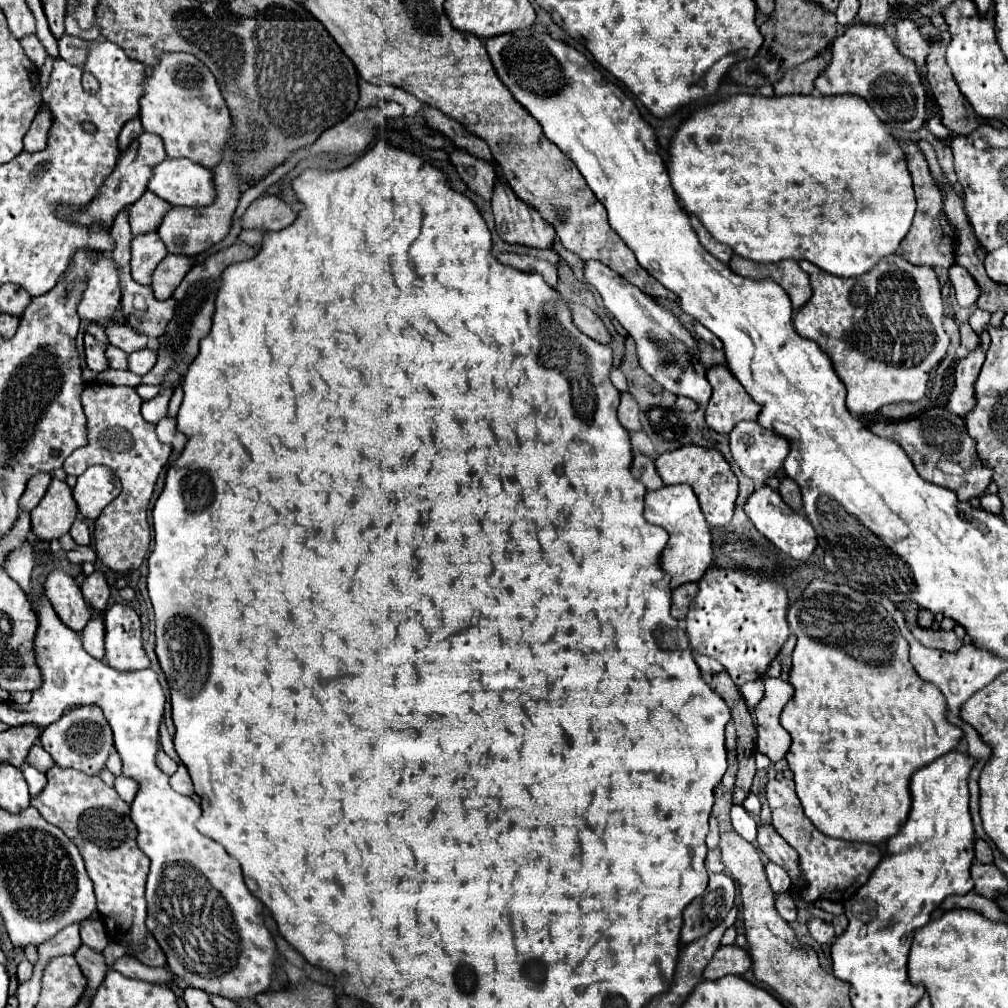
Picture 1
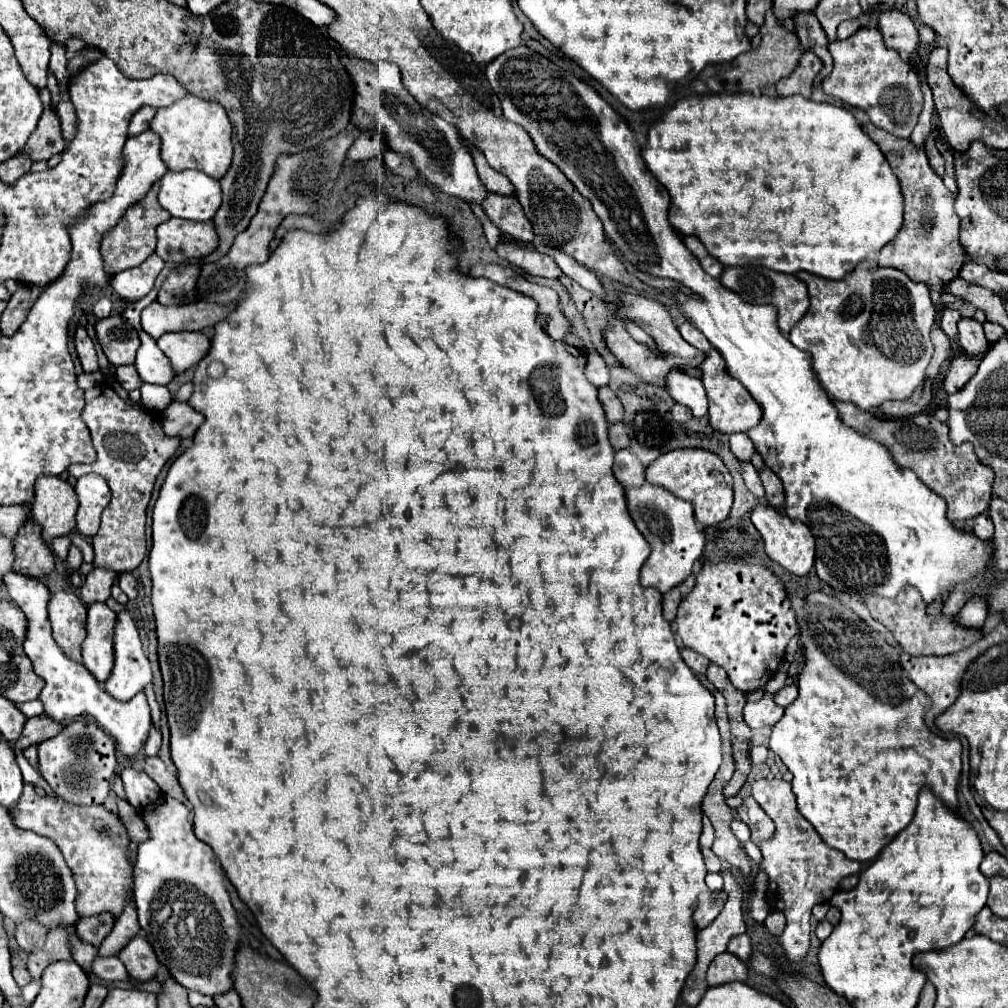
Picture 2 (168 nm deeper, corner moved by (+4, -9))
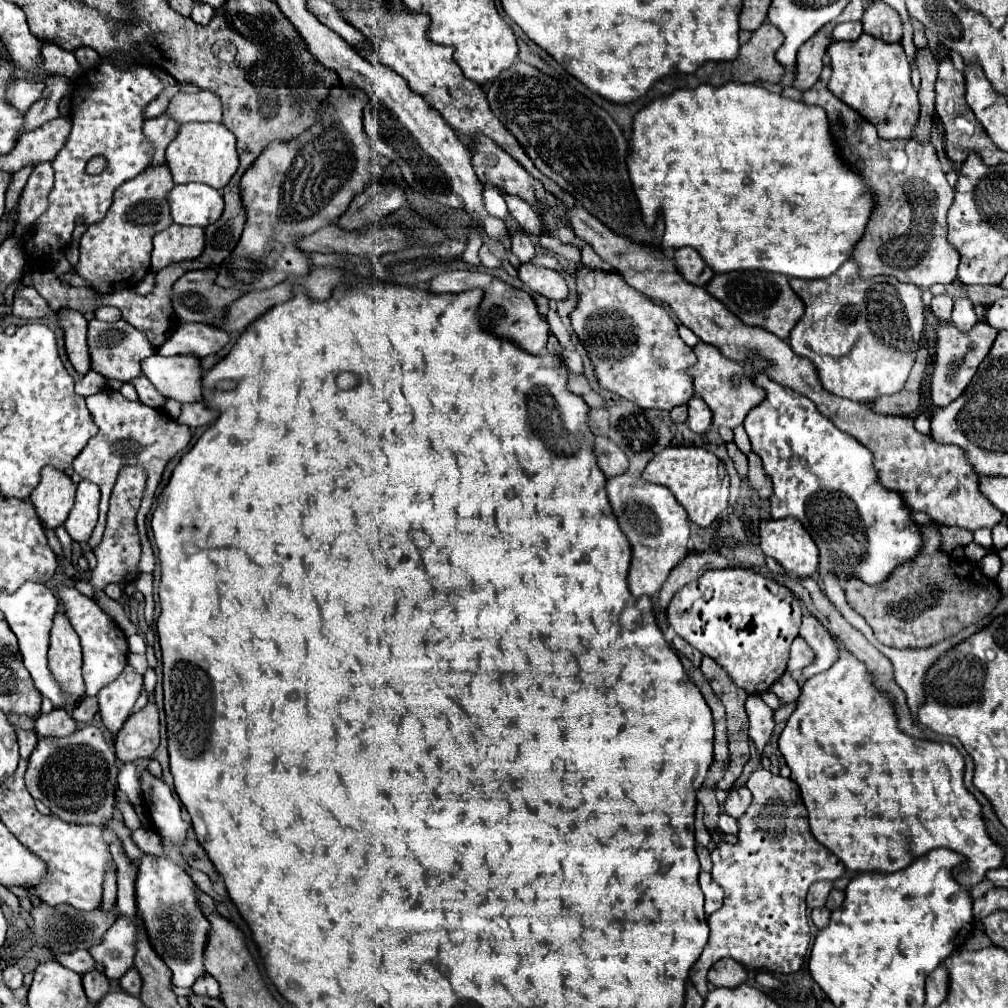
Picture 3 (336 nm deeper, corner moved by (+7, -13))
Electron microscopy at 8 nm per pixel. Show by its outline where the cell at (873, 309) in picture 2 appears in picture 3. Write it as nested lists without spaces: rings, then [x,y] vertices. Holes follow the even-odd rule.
[[[853,258],[825,280],[789,278],[789,284],[805,302],[805,314],[791,330],[789,344],[795,354],[815,364],[827,392],[861,404],[901,392],[925,328],[925,306],[917,286],[901,284],[893,276],[863,280]]]

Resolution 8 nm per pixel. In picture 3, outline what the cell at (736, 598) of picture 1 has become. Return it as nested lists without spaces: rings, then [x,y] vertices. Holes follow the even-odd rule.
[[[725,568],[709,570],[699,580],[689,582],[685,588],[681,588],[667,608],[667,618],[671,628],[683,640],[687,640],[701,654],[711,656],[717,664],[721,664],[735,680],[735,684],[747,690],[747,694],[763,694],[781,678],[787,668],[789,646],[799,636],[801,606],[795,594],[773,578],[761,576],[751,568]]]

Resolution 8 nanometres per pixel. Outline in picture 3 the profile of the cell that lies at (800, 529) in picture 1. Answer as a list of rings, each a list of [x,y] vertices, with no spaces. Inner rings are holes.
[[[797,518],[761,522],[759,538],[765,556],[775,558],[787,574],[805,578],[817,572],[817,544]]]

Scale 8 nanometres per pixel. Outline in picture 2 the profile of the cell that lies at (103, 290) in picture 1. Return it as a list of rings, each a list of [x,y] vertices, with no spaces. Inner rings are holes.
[[[98,296],[94,306],[92,306],[92,312],[96,314],[96,318],[106,318],[112,314],[112,298],[110,296]]]

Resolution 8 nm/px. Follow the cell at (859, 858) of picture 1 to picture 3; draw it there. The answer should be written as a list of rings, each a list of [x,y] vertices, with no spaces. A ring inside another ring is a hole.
[[[757,768],[747,784],[753,802],[737,820],[737,842],[719,842],[711,852],[713,878],[725,892],[723,906],[709,916],[709,944],[693,964],[689,976],[701,996],[707,996],[707,972],[721,958],[735,958],[747,970],[793,974],[809,950],[809,924],[805,896],[817,880],[837,880],[845,868],[841,860],[821,846],[807,824],[807,808],[791,778]]]

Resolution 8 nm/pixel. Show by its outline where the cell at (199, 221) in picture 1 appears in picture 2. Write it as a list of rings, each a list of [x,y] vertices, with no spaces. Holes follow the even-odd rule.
[[[170,218],[156,228],[156,234],[158,234],[156,254],[164,262],[188,262],[192,258],[204,258],[218,248],[218,234],[216,234],[216,226],[212,220],[190,222],[184,218]]]

